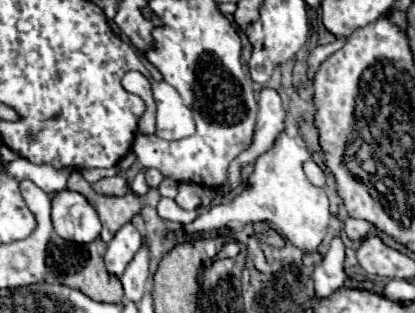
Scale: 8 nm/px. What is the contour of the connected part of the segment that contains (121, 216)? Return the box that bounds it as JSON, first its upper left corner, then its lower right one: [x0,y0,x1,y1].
[68,172,160,242]

